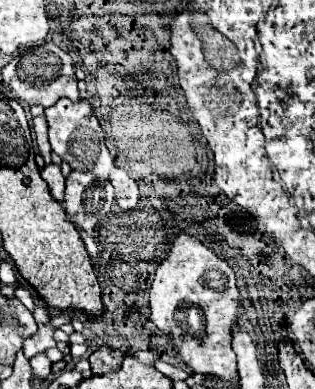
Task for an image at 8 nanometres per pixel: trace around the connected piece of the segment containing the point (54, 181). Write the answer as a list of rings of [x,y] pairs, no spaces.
[[[47,164],[47,166],[41,170],[41,178],[47,182],[51,196],[53,196],[57,202],[61,202],[61,200],[63,200],[63,194],[65,194],[65,178],[63,178],[63,174],[61,174],[61,168],[55,166],[55,164]]]

